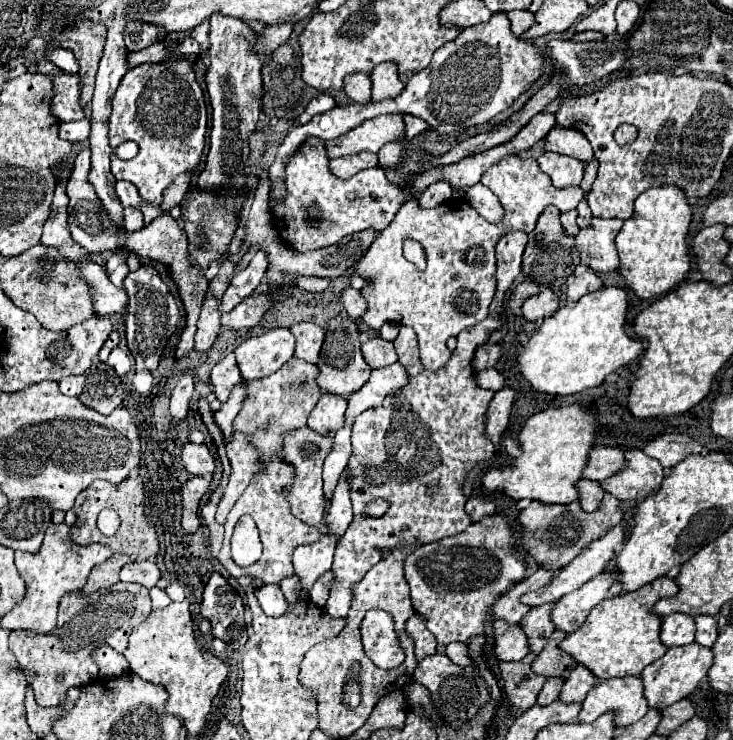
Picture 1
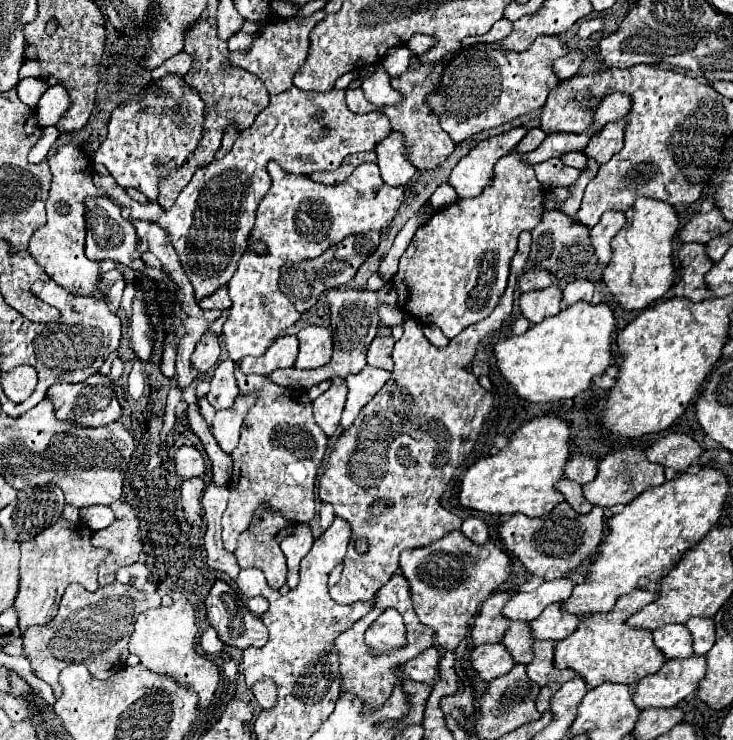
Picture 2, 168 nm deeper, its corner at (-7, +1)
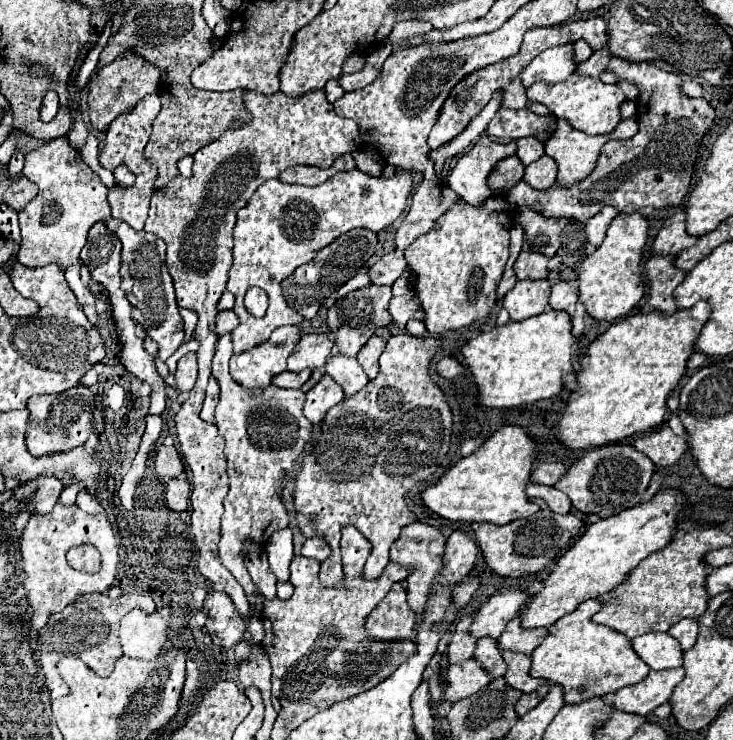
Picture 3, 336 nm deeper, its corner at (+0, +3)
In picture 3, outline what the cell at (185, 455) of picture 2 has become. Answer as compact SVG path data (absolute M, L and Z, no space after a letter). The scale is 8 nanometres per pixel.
M162 446L156 450L156 472L162 478L176 478L184 472L184 464L182 458L178 454L178 450L174 446Z

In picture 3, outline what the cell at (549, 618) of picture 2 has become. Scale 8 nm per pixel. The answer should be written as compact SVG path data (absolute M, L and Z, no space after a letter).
M514 618L512 622L508 622L504 634L498 638L498 644L502 650L516 650L516 652L532 654L532 650L536 650L546 636L548 636L546 628L524 630L520 624L520 618Z

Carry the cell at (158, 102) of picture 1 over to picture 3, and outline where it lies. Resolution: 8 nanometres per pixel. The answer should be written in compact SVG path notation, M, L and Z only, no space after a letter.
M126 164L116 166L116 168L112 170L112 174L114 174L114 178L116 178L116 184L118 184L118 186L126 186L126 188L128 188L128 186L132 186L132 182L136 180L134 172L130 172Z

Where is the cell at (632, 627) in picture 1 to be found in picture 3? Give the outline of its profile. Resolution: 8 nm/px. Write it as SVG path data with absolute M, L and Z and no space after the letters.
M598 598L582 602L576 612L566 614L560 622L548 628L548 638L532 652L532 670L536 678L546 678L552 684L564 686L566 704L578 704L594 696L618 692L624 686L638 684L650 668L640 662L632 644L624 634L610 630L608 626L592 622L592 616L604 606Z

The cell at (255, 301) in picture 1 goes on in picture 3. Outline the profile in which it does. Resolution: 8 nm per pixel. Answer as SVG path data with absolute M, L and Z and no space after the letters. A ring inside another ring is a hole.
M358 168L338 172L328 182L312 188L302 184L286 184L280 180L264 182L254 192L250 202L238 210L234 228L234 264L226 284L226 290L236 296L234 314L240 320L240 324L232 330L234 354L242 354L264 344L272 330L280 326L300 324L302 316L294 308L288 308L280 282L298 266L308 264L318 250L328 246L340 234L352 228L380 232L392 224L406 208L410 190L412 178L408 172L398 172L392 178L376 178ZM364 190L368 190L368 194L364 194ZM250 286L260 286L270 296L270 306L264 318L254 318L244 308L244 294Z

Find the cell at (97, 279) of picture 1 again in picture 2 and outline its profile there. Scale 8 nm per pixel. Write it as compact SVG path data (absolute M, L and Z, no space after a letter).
M65 144L47 156L47 164L53 174L49 198L45 202L47 224L37 228L35 236L29 240L27 250L59 286L71 292L81 292L85 296L101 298L97 288L99 262L91 262L85 256L85 198L91 194L105 196L105 192L93 184L93 160L89 154L83 154L79 146Z

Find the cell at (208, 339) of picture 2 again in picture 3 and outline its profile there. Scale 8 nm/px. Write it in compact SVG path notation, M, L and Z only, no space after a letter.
M190 352L180 358L178 370L176 370L176 386L178 390L192 390L194 382L198 378L198 366L196 366L196 352Z

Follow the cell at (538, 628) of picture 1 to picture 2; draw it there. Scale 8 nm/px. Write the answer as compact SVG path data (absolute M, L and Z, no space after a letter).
M511 622L501 642L511 652L511 658L517 664L529 664L533 660L533 652L531 652L533 638L531 638L529 624L525 624L525 622Z

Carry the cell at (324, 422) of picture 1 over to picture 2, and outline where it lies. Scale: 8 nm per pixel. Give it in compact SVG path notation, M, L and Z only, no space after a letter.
M337 378L335 382L331 382L327 392L323 392L317 400L313 400L315 422L321 426L321 430L327 436L333 436L339 428L339 418L345 408L345 398L347 398L347 386L343 378Z

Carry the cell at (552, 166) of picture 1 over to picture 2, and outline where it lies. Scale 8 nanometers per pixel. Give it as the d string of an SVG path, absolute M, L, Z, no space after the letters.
M551 158L547 162L535 164L533 166L537 180L547 186L547 188L555 188L555 186L569 186L579 178L579 170L565 166L559 158Z

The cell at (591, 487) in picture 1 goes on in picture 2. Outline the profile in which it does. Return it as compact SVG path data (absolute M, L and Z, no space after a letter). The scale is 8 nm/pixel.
M563 478L559 480L559 484L555 484L555 490L561 492L565 496L565 502L571 504L571 508L575 508L575 512L579 514L587 514L593 506L583 498L583 492L581 492L581 486L579 484L573 484L571 480Z

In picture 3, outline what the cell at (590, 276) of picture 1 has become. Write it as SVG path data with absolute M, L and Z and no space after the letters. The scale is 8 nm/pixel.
M558 282L558 284L552 286L550 306L554 310L566 310L566 312L574 314L576 300L578 300L578 292L576 292L576 288L570 282Z

